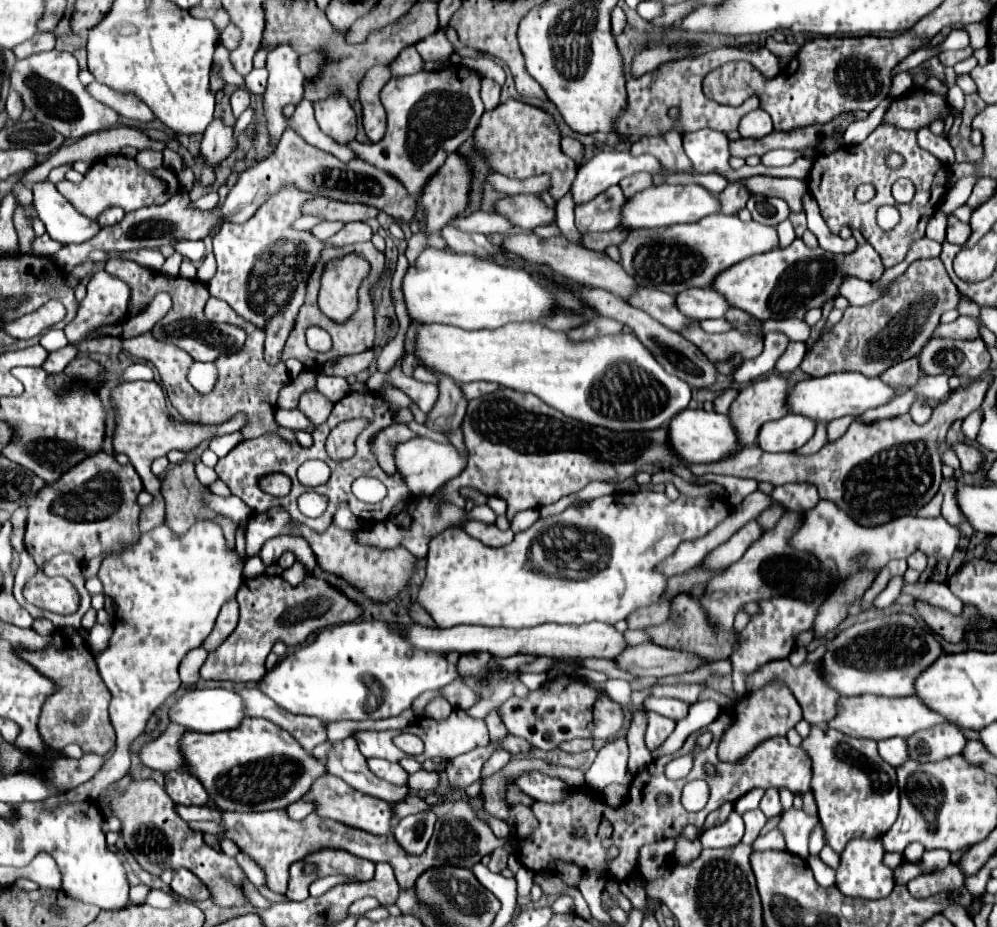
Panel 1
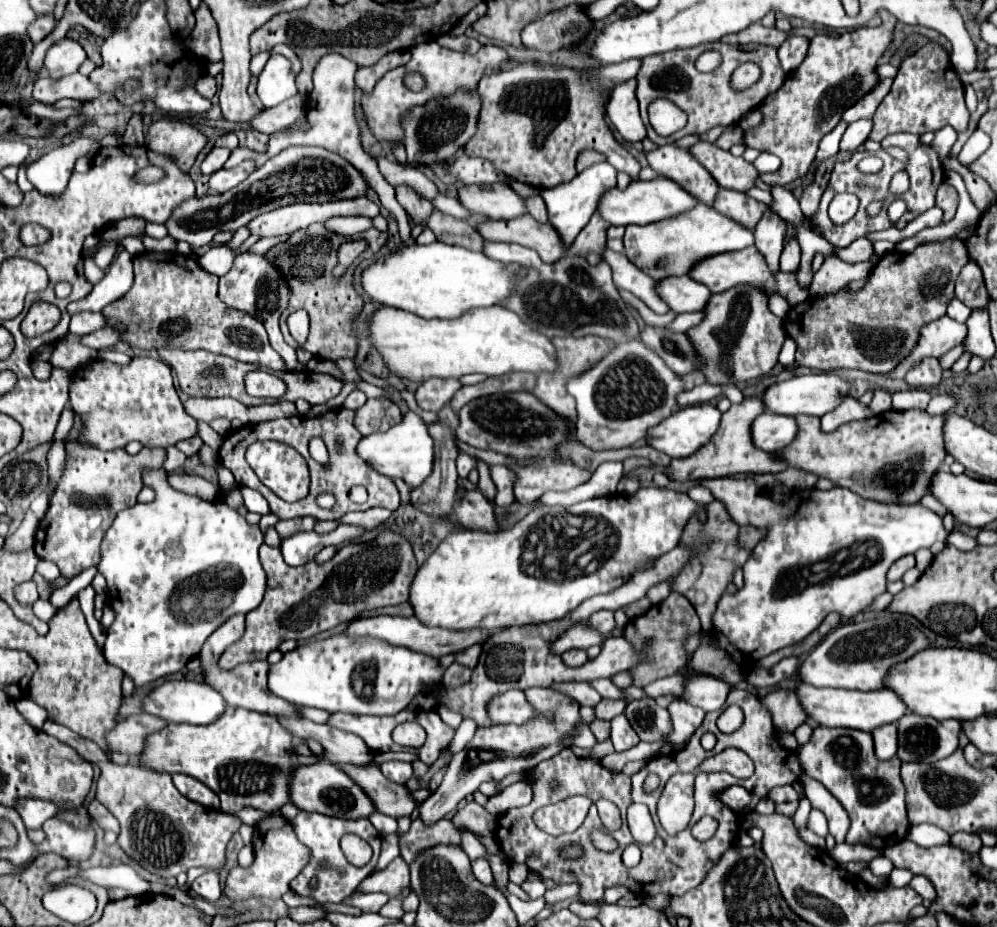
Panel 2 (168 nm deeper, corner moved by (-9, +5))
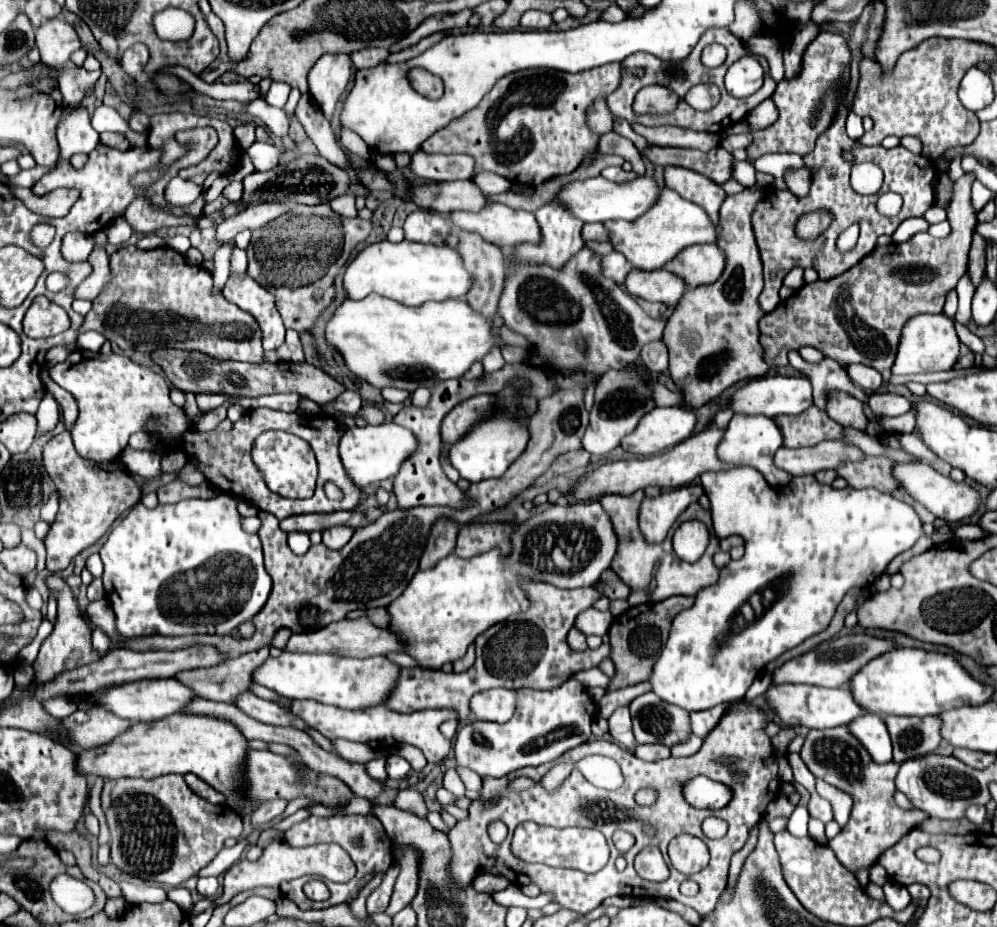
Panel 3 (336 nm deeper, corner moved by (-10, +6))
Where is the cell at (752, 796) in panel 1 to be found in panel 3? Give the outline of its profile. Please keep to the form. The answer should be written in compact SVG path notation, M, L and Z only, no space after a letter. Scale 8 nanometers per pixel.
M704 775L686 781L682 785L682 793L684 799L696 809L720 809L732 799L732 793L726 785L716 783Z

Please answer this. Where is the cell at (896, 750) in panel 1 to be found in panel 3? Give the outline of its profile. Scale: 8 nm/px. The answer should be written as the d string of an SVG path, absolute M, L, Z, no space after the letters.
M866 713L866 715L862 715L862 719L854 719L854 723L848 723L848 729L870 751L870 757L876 763L892 761L890 735L888 735L886 723L880 715Z

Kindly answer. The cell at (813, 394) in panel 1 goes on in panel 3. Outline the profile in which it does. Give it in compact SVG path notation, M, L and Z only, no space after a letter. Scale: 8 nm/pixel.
M760 377L760 379L750 379L744 387L734 391L724 405L724 409L730 409L734 415L766 415L766 417L776 417L776 415L798 415L806 411L806 407L812 405L812 385L806 377Z

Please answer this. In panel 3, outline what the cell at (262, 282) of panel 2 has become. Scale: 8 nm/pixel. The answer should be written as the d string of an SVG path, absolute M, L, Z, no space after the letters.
M246 275L244 279L228 279L222 295L258 321L262 329L262 347L266 351L278 349L284 343L286 329L274 307L274 295L270 295L264 287L258 287L252 277Z

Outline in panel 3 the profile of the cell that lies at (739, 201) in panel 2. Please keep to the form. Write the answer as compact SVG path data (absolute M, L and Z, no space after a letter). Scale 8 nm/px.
M756 185L726 197L720 209L722 231L718 233L716 243L726 255L724 273L716 283L688 289L686 297L682 297L682 303L678 303L666 323L662 341L666 341L670 355L670 377L682 391L680 407L698 409L736 381L764 377L768 371L758 341L758 321L764 315L758 305L758 295L764 287L762 261L750 223L750 215L762 195L762 187Z

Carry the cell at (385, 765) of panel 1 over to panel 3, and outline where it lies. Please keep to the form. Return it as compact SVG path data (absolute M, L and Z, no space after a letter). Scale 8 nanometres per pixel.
M390 755L386 759L386 771L390 779L402 779L410 771L410 763L400 755Z

